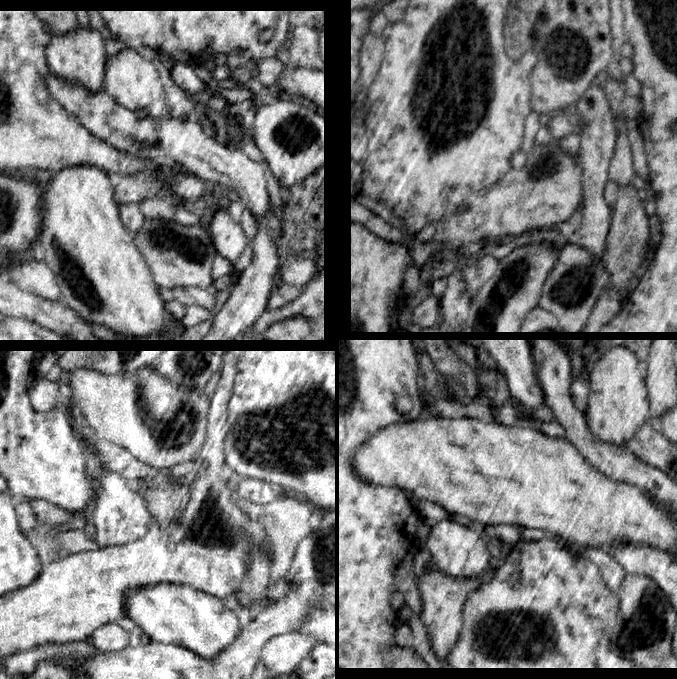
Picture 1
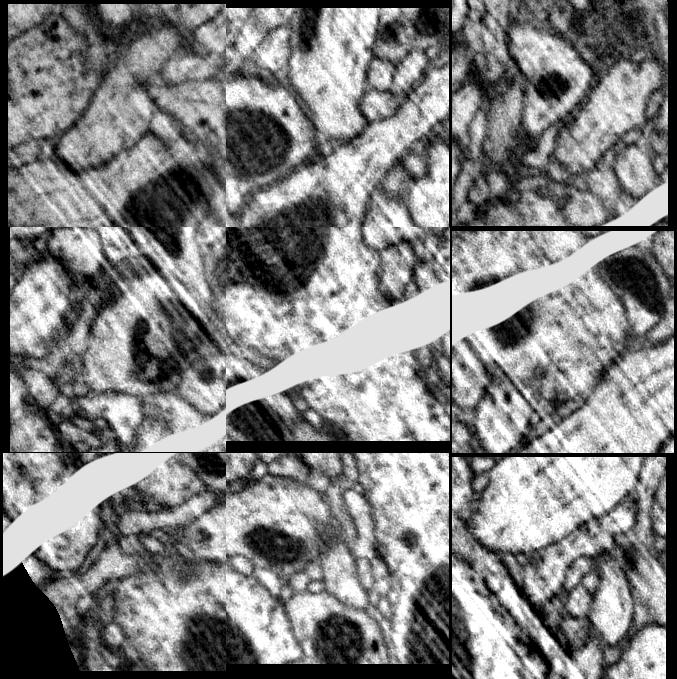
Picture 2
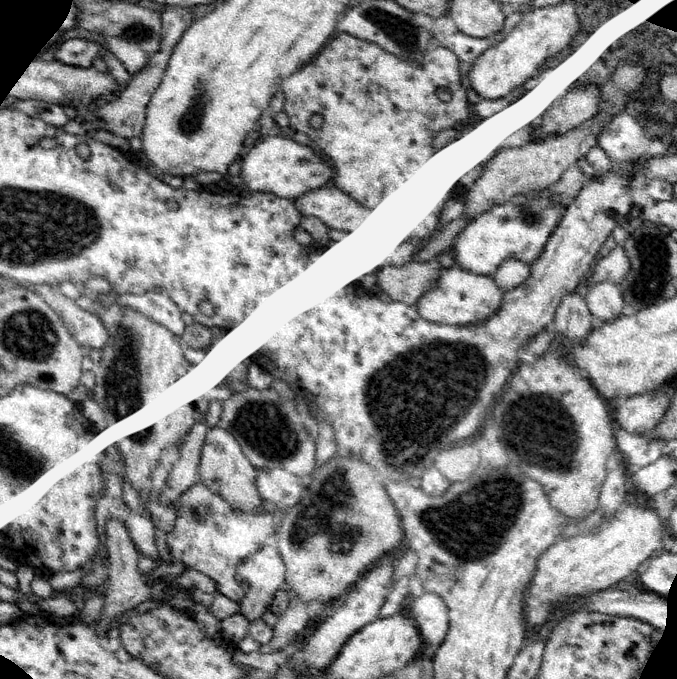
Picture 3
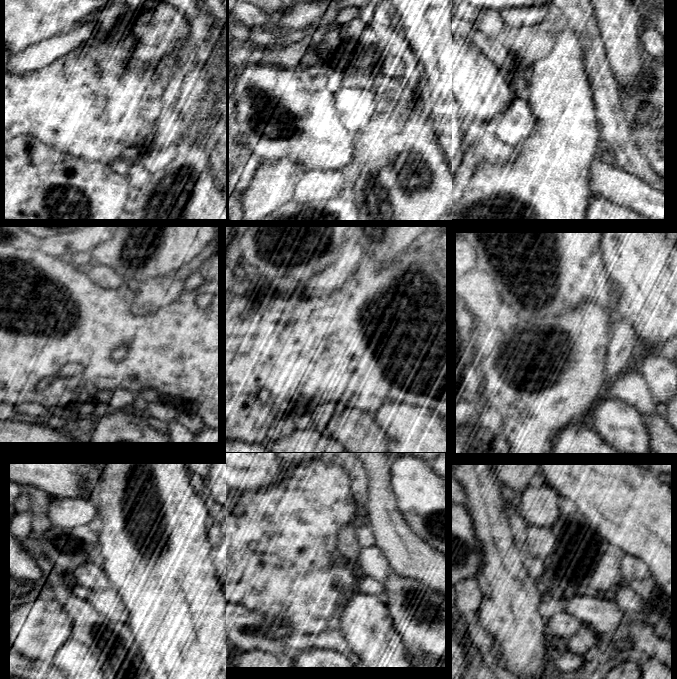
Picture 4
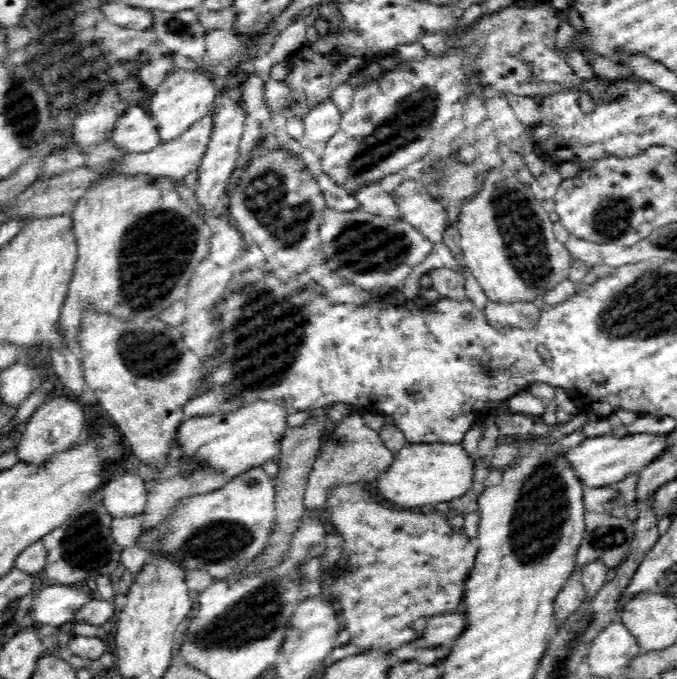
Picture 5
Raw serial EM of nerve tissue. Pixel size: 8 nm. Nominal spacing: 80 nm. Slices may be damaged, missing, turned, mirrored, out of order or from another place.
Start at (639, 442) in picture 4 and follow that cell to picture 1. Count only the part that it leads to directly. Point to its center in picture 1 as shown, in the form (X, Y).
(37, 278)

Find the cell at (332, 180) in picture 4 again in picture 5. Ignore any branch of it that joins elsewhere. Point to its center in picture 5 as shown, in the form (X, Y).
(373, 199)

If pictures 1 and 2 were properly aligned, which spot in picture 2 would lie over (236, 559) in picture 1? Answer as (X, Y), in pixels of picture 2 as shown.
(165, 172)

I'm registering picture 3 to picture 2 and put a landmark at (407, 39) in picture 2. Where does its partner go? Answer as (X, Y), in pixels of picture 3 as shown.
(635, 269)

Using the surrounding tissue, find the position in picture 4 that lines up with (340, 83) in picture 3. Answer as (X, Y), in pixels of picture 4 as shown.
(243, 555)

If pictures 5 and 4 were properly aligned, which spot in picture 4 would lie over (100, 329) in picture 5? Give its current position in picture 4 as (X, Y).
(580, 335)

